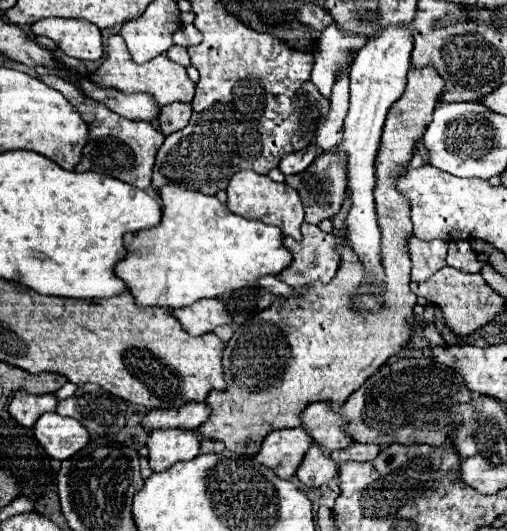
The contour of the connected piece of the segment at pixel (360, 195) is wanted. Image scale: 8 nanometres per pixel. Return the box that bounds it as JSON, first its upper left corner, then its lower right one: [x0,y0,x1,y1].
[338,24,412,282]

